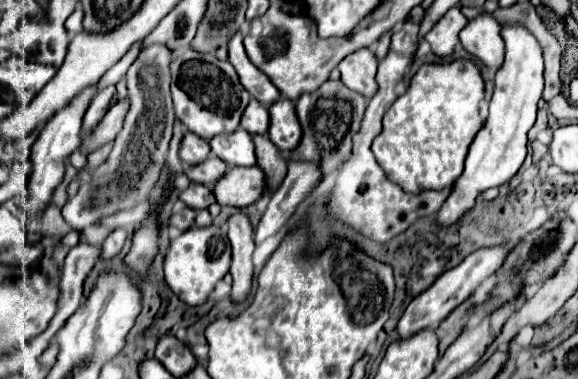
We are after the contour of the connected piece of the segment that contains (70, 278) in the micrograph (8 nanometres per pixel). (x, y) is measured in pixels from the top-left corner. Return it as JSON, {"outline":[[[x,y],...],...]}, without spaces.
{"outline":[[[86,242],[70,248],[70,252],[64,260],[64,268],[62,268],[60,298],[58,298],[56,314],[54,314],[52,322],[48,324],[48,328],[28,342],[34,354],[40,356],[48,348],[56,330],[60,330],[60,326],[64,326],[64,322],[82,306],[84,282],[86,282],[88,274],[92,272],[100,252],[102,252],[100,244],[86,244]]]}

